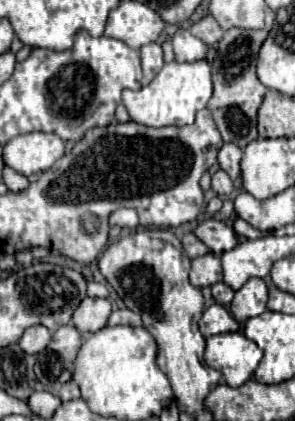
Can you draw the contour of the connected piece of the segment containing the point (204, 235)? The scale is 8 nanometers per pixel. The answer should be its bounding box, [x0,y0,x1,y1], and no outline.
[194,219,238,257]

